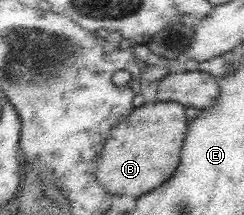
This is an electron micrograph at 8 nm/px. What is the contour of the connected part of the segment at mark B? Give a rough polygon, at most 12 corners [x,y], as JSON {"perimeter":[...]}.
{"perimeter":[[145,103],[110,130],[95,172],[137,199],[174,174],[189,123]]}

